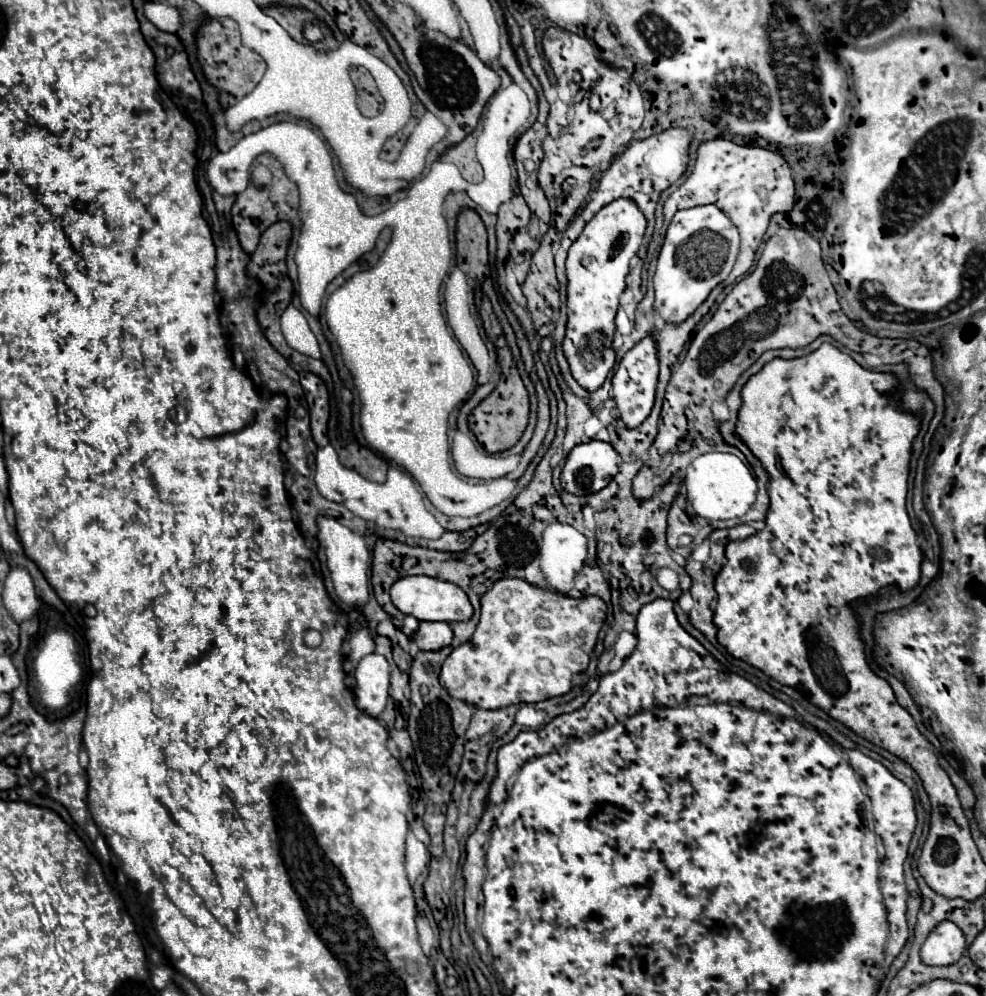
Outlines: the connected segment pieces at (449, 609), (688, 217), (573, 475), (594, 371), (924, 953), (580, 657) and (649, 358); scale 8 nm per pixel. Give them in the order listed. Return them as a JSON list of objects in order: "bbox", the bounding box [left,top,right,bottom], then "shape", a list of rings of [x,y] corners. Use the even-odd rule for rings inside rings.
[{"bbox":[390,575,474,623],"shape":[[[426,575],[398,579],[390,589],[390,597],[392,597],[392,603],[404,615],[412,615],[418,621],[454,623],[454,621],[468,621],[472,617],[472,613],[474,613],[468,595],[458,585],[442,581],[442,579],[436,579],[436,577],[426,577]]]},{"bbox":[654,205,738,325],"shape":[[[716,205],[678,211],[666,231],[664,245],[658,255],[654,273],[654,311],[674,325],[688,319],[708,299],[710,291],[730,275],[738,255],[738,245],[738,229]]]},{"bbox":[560,441,622,495],"shape":[[[590,441],[576,445],[562,469],[560,481],[564,491],[572,495],[590,495],[604,489],[618,473],[622,457],[610,443]]]},{"bbox":[562,199,646,391],"shape":[[[616,199],[594,215],[568,251],[568,325],[562,351],[570,363],[572,377],[586,391],[596,391],[616,363],[612,347],[614,317],[618,299],[626,287],[624,279],[630,269],[630,259],[638,253],[644,231],[646,219],[636,203],[632,199]]]},{"bbox":[920,921,966,965],"shape":[[[942,921],[924,941],[920,957],[924,965],[952,965],[966,949],[962,931],[952,921]]]},{"bbox":[440,579,606,711],"shape":[[[500,579],[482,597],[482,615],[472,639],[454,649],[444,661],[440,681],[448,689],[450,697],[490,711],[560,697],[572,689],[572,675],[586,671],[604,621],[606,603],[600,597],[572,599],[556,591],[534,587],[522,579]]]},{"bbox":[612,337,658,429],"shape":[[[644,337],[634,349],[630,349],[612,377],[612,399],[616,401],[616,409],[620,419],[628,429],[642,425],[642,421],[650,415],[654,399],[656,399],[656,383],[658,383],[658,349],[652,337]]]}]

